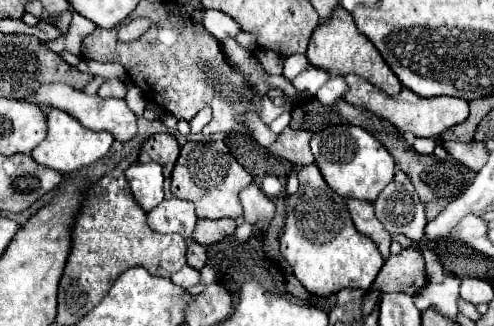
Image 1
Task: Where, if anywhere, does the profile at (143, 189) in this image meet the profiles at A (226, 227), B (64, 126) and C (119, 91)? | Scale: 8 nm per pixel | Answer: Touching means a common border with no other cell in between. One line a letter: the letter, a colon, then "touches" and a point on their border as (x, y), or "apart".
A: apart
B: apart
C: apart

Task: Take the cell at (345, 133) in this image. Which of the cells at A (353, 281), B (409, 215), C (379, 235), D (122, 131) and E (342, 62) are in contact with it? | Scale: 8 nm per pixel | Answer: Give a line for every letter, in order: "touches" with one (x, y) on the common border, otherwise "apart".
A: touches (327, 183)
B: touches (381, 191)
C: touches (360, 199)
D: apart
E: apart

